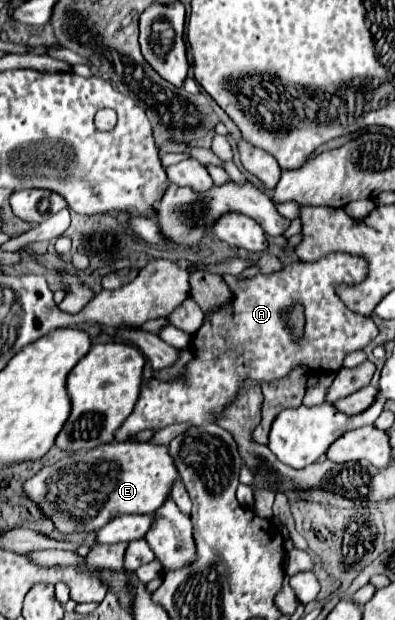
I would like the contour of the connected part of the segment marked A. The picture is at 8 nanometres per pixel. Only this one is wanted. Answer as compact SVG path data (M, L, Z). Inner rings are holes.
M335 251L317 261L287 263L267 275L223 275L231 297L211 313L205 313L201 329L193 335L193 357L185 365L183 375L169 381L155 377L147 383L143 381L135 409L115 433L115 439L127 441L143 429L159 431L175 423L215 423L225 407L237 399L245 381L255 381L257 385L273 383L297 367L307 367L313 375L337 373L343 367L345 355L365 349L379 335L369 315L349 311L337 295L339 285L361 283L369 273L367 265L363 255ZM295 305L303 305L303 335L295 335L289 321Z

